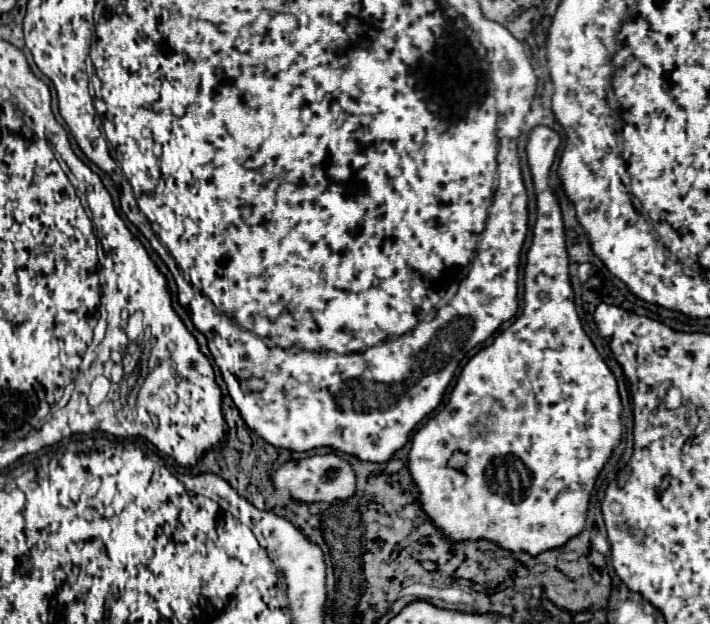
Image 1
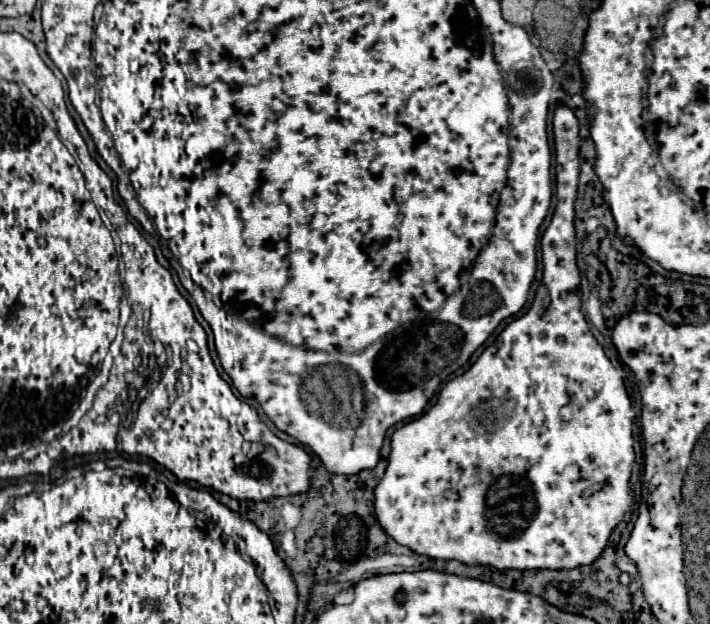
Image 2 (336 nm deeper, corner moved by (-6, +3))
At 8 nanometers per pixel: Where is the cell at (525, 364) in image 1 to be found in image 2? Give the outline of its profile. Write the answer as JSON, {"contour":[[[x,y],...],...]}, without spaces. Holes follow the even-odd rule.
{"contour":[[[561,105],[561,107],[555,109],[555,115],[553,115],[553,133],[555,133],[555,179],[557,179],[555,197],[557,197],[557,207],[555,207],[555,213],[553,213],[553,219],[551,219],[549,227],[545,229],[545,233],[543,233],[543,237],[541,237],[543,283],[539,285],[539,289],[537,289],[537,293],[535,293],[535,301],[533,301],[531,309],[529,309],[523,317],[511,321],[511,323],[497,335],[495,343],[489,345],[489,347],[481,353],[481,357],[479,357],[463,375],[451,379],[451,381],[439,391],[437,403],[435,403],[425,415],[421,415],[419,419],[415,419],[415,421],[411,421],[411,423],[407,423],[407,425],[403,425],[403,427],[399,427],[399,429],[393,433],[391,455],[389,455],[389,459],[387,459],[387,461],[389,461],[389,463],[387,463],[387,471],[385,471],[383,479],[379,481],[379,485],[375,487],[375,515],[377,515],[377,521],[381,523],[381,527],[385,529],[385,533],[387,533],[389,537],[393,537],[399,545],[405,545],[405,547],[409,547],[411,551],[415,551],[415,553],[419,553],[419,555],[427,555],[427,557],[433,557],[433,559],[455,559],[455,561],[461,561],[461,563],[467,563],[467,565],[489,565],[489,567],[497,567],[497,569],[573,569],[573,567],[579,567],[579,565],[589,565],[589,563],[593,563],[593,561],[601,555],[601,551],[605,549],[605,545],[607,545],[607,541],[609,541],[611,531],[615,529],[615,525],[617,525],[617,523],[627,515],[627,511],[629,511],[629,477],[631,477],[631,467],[633,467],[633,461],[635,461],[635,451],[633,451],[633,419],[635,419],[635,413],[633,413],[633,409],[631,409],[631,401],[629,401],[629,395],[627,395],[627,389],[625,389],[623,375],[613,367],[613,363],[609,361],[609,357],[603,353],[603,347],[601,347],[601,345],[597,343],[597,339],[591,335],[589,325],[587,325],[587,321],[585,321],[585,317],[583,317],[583,313],[581,312],[582,300],[579,299],[581,273],[576,262],[577,243],[575,227],[573,227],[573,217],[575,217],[573,205],[575,205],[577,198],[579,183],[579,123],[577,117],[573,115],[573,111],[571,111],[569,107],[563,107],[563,105]],[[575,403],[579,405],[577,413],[573,413],[573,417],[571,417],[569,421],[561,419],[561,415],[559,415],[559,413],[561,413],[561,407],[573,407]]]}

